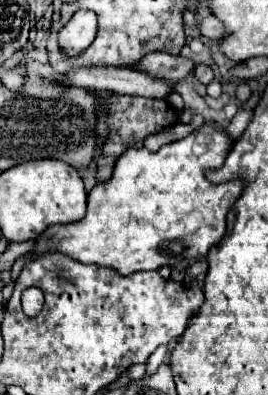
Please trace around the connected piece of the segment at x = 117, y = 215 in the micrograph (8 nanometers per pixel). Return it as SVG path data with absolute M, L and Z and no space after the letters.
M205 123L201 129L189 133L185 139L163 145L157 153L141 147L127 149L111 175L109 181L99 183L89 193L89 209L81 221L67 225L51 225L37 239L37 253L61 251L81 263L95 263L103 267L117 269L121 275L129 275L133 271L151 271L161 265L173 265L181 259L201 259L209 253L213 245L221 241L225 235L225 219L229 209L241 197L245 189L243 179L231 179L227 183L211 183L205 177L207 169L217 169L223 165L223 159L231 151L231 137L225 129L209 127Z

